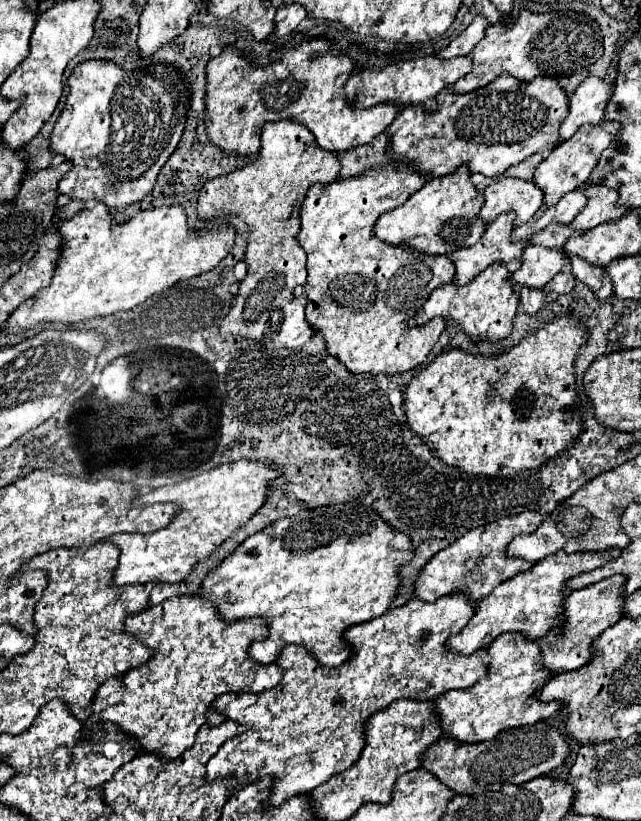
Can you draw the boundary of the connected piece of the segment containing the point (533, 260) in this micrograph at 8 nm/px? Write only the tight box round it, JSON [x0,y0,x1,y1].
[511,244,571,288]

